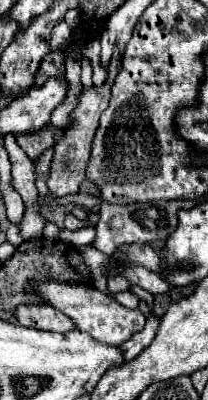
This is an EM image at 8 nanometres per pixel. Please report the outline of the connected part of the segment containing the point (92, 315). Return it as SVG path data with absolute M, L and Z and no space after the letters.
M46 281L46 283L38 283L38 293L40 297L50 303L52 307L56 307L58 311L62 311L64 315L68 315L76 327L80 331L90 333L96 341L100 343L108 343L108 345L122 345L124 341L128 341L134 333L144 329L146 317L140 309L126 309L120 303L116 303L114 299L110 299L108 295L100 293L94 287L84 287L84 285L74 285L74 283L56 283L56 281Z

